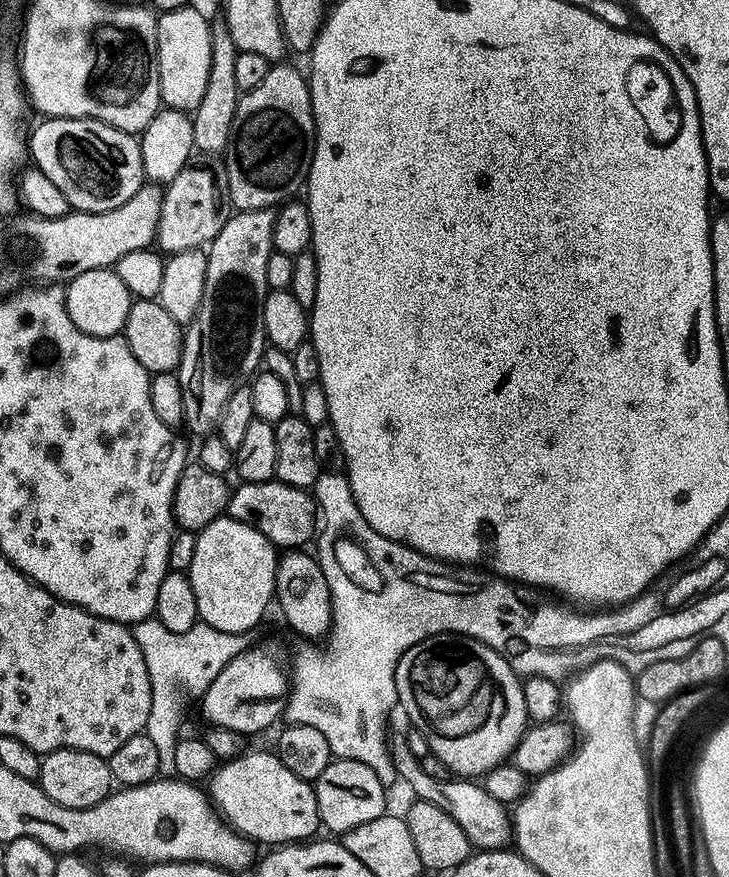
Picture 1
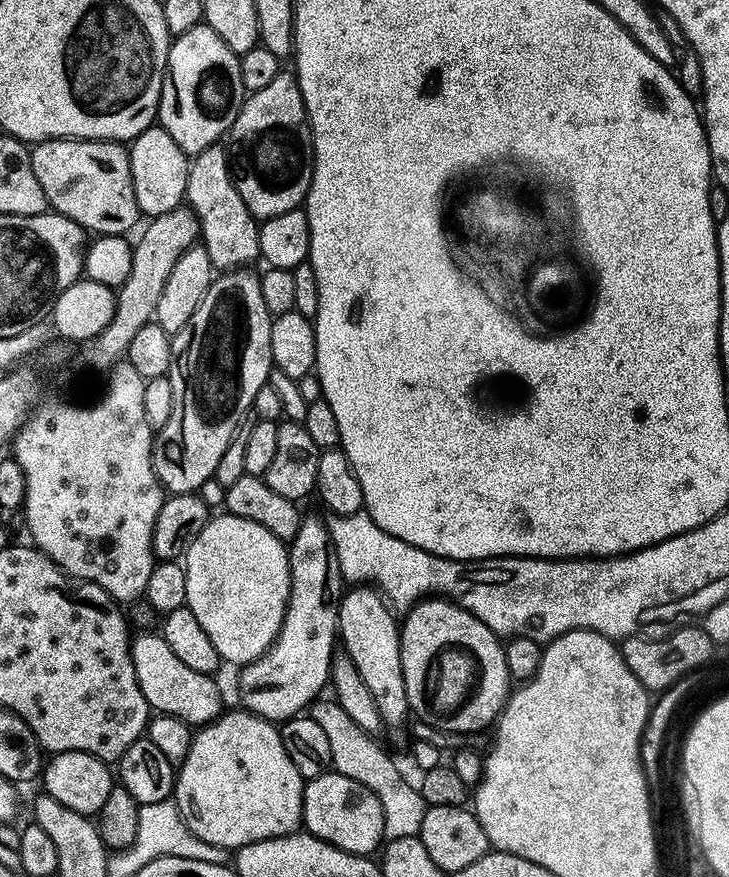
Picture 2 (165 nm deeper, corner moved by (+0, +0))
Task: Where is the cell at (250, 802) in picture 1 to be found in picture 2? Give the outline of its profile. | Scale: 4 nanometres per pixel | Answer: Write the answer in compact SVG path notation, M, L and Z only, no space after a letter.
M225 711L193 735L190 750L178 766L174 789L176 809L182 814L188 829L202 838L202 842L229 850L293 835L301 827L304 818L306 781L298 774L298 766L290 762L290 754L286 754L286 746L282 746L279 727L273 721L255 716L253 712L239 711Z

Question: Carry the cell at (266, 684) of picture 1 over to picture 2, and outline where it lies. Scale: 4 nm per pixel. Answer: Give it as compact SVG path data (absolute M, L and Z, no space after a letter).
M305 515L303 519L301 519L300 525L298 526L298 534L294 534L294 538L287 545L287 549L288 565L290 566L290 594L288 595L288 605L284 611L284 621L278 630L276 641L271 644L267 650L262 653L259 658L257 658L257 660L243 665L241 672L244 673L240 676L240 684L245 688L243 707L247 709L247 711L253 712L255 716L261 716L264 720L270 720L273 722L283 722L285 720L291 720L293 716L301 715L301 713L303 713L305 709L307 709L309 705L311 705L313 701L319 697L316 695L318 695L324 687L326 689L329 687L334 661L334 654L332 654L332 651L335 650L336 646L338 648L338 629L340 626L339 610L342 597L342 589L340 590L340 584L342 585L342 577L340 574L340 567L336 561L336 550L332 547L332 535L330 534L327 523L325 523L323 519L320 521L316 516Z

